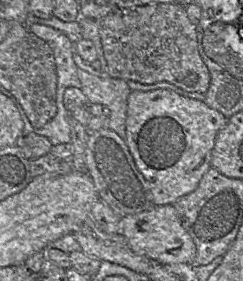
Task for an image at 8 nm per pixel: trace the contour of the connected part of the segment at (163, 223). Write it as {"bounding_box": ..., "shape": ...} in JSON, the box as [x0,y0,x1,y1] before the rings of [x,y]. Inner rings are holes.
{"bounding_box":[120,205,196,264],"shape":[[[153,205],[137,214],[126,215],[120,221],[120,232],[131,249],[161,264],[192,264],[196,257],[196,245],[183,227],[173,205]]]}

